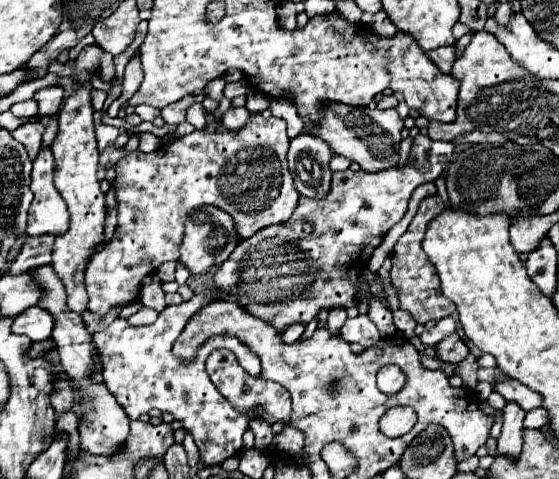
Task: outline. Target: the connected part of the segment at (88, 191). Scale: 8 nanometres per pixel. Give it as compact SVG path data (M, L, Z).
M91 44L85 46L77 60L73 62L73 78L79 82L79 90L69 94L63 100L63 106L57 114L59 132L57 138L51 144L53 156L55 156L55 186L61 192L63 200L69 206L71 214L71 226L65 234L55 238L53 246L53 260L51 268L63 282L67 290L67 306L69 310L87 310L87 292L83 286L83 272L87 266L87 260L97 244L103 242L103 224L105 224L105 196L99 188L97 180L97 166L99 166L99 152L97 152L97 140L95 140L95 126L93 126L93 106L91 106L91 76L99 70L99 58L105 54L99 46Z

